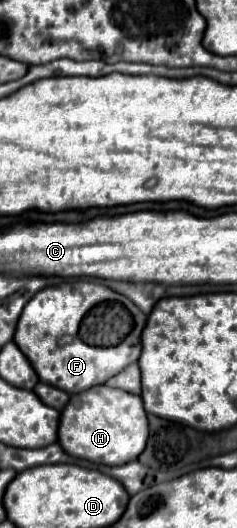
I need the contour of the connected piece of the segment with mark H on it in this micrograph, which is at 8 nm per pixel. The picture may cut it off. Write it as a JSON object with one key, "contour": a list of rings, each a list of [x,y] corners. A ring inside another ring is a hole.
{"contour":[[[96,385],[88,391],[70,395],[68,405],[60,415],[58,443],[62,449],[80,459],[104,465],[124,465],[136,459],[148,439],[148,419],[140,395],[120,391],[108,385]]]}

